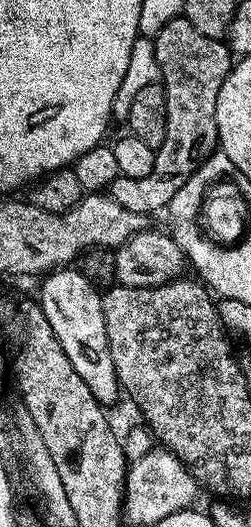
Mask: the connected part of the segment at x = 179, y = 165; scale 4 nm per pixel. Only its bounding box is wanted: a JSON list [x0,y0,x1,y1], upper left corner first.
[108,17,232,217]

